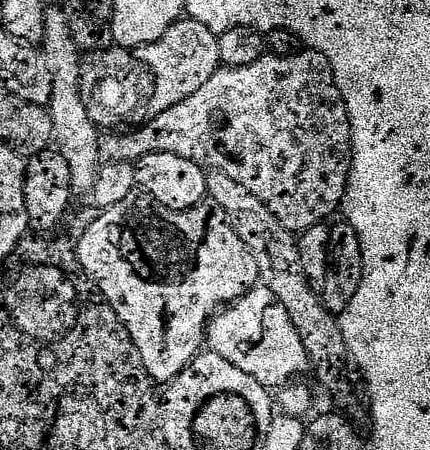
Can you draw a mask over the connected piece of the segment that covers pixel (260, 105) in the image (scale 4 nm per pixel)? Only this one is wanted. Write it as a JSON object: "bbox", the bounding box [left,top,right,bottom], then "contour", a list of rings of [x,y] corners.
{"bbox":[100,51,352,234],"contour":[[[303,51],[293,56],[265,54],[241,68],[221,66],[206,86],[194,90],[190,98],[155,113],[149,124],[133,132],[105,135],[100,142],[101,161],[131,158],[138,162],[146,154],[174,152],[202,166],[216,166],[220,156],[233,156],[240,163],[240,169],[236,170],[235,162],[228,160],[222,165],[223,171],[234,173],[237,180],[267,204],[287,232],[303,234],[310,226],[325,223],[327,216],[338,212],[348,193],[348,176],[352,173],[352,123],[330,62],[318,51]]]}

